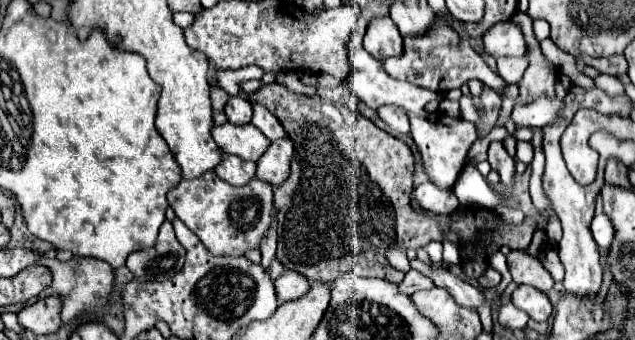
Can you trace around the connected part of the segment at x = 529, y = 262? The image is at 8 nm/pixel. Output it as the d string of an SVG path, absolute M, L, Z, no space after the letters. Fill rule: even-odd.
M512 250L508 254L508 270L516 284L534 286L540 292L548 292L554 286L554 280L542 262L524 250Z

